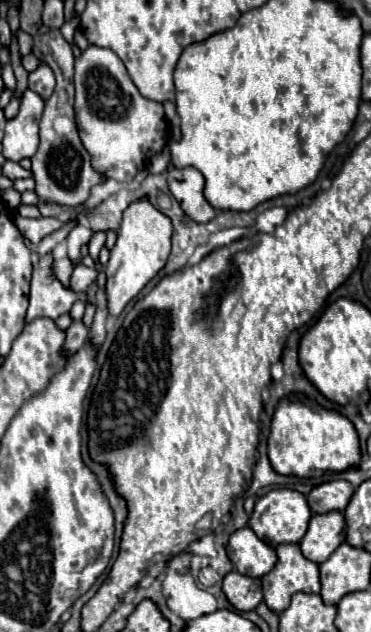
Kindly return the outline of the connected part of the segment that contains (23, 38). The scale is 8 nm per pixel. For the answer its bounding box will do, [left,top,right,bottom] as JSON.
[16,29,33,56]

